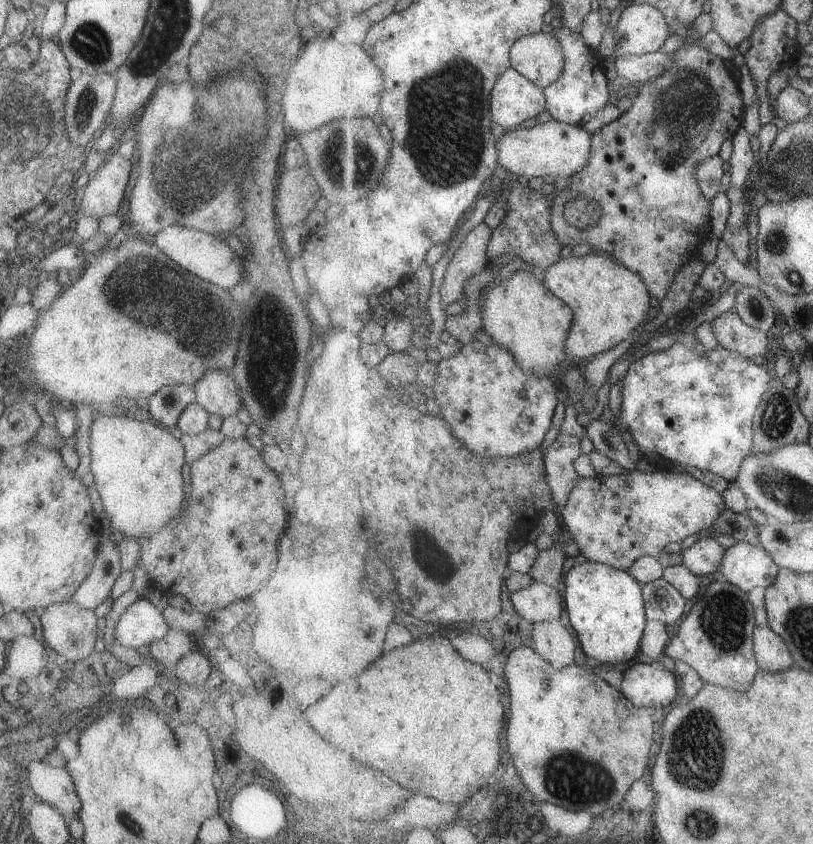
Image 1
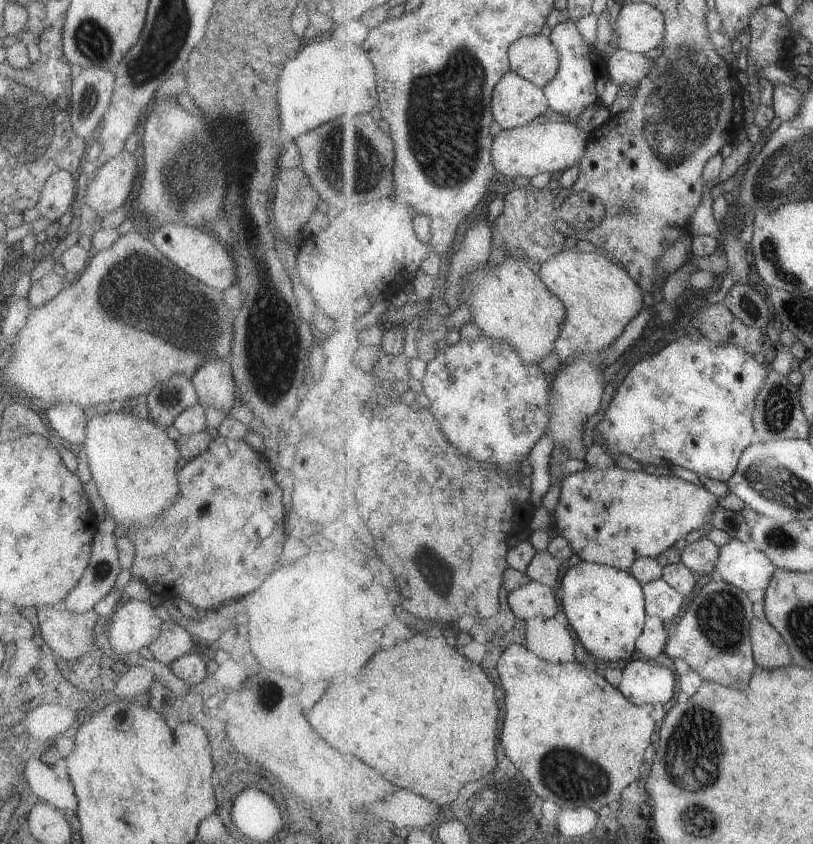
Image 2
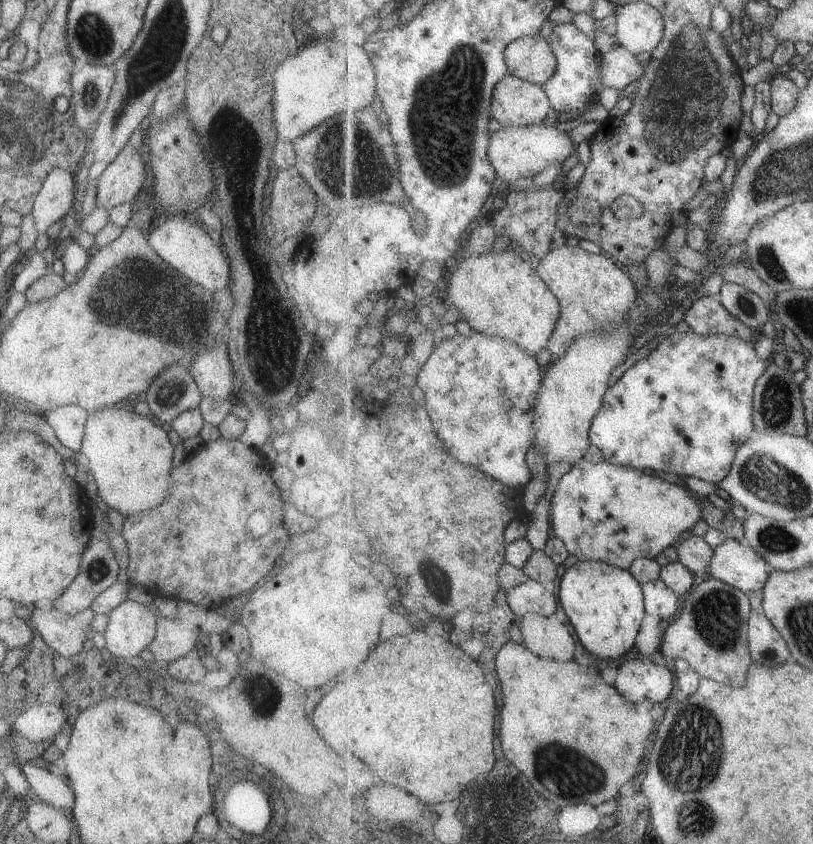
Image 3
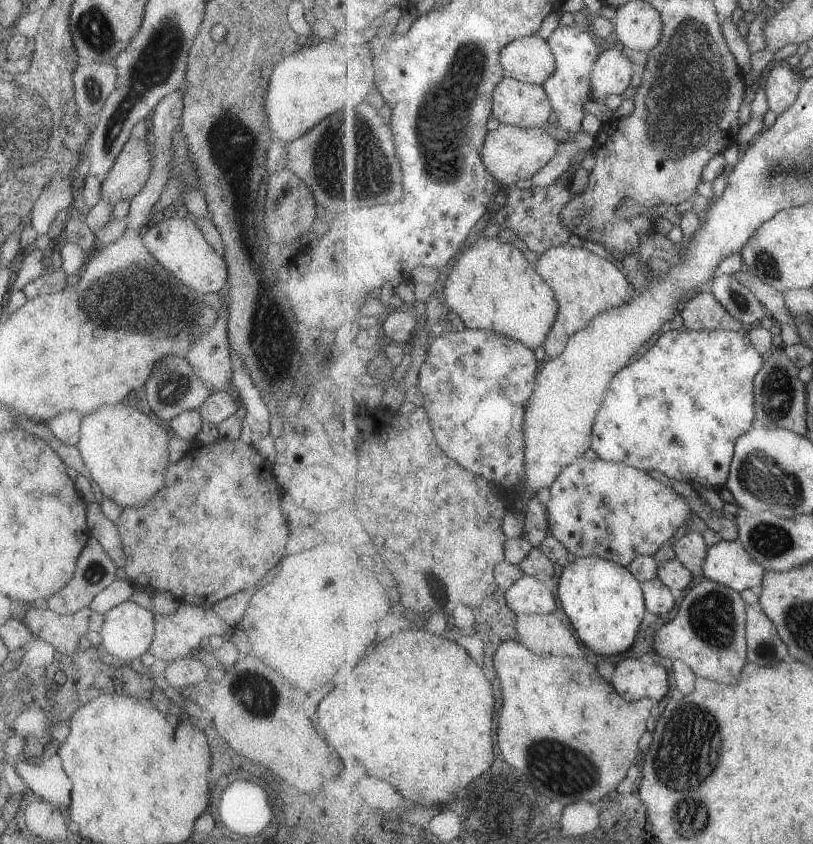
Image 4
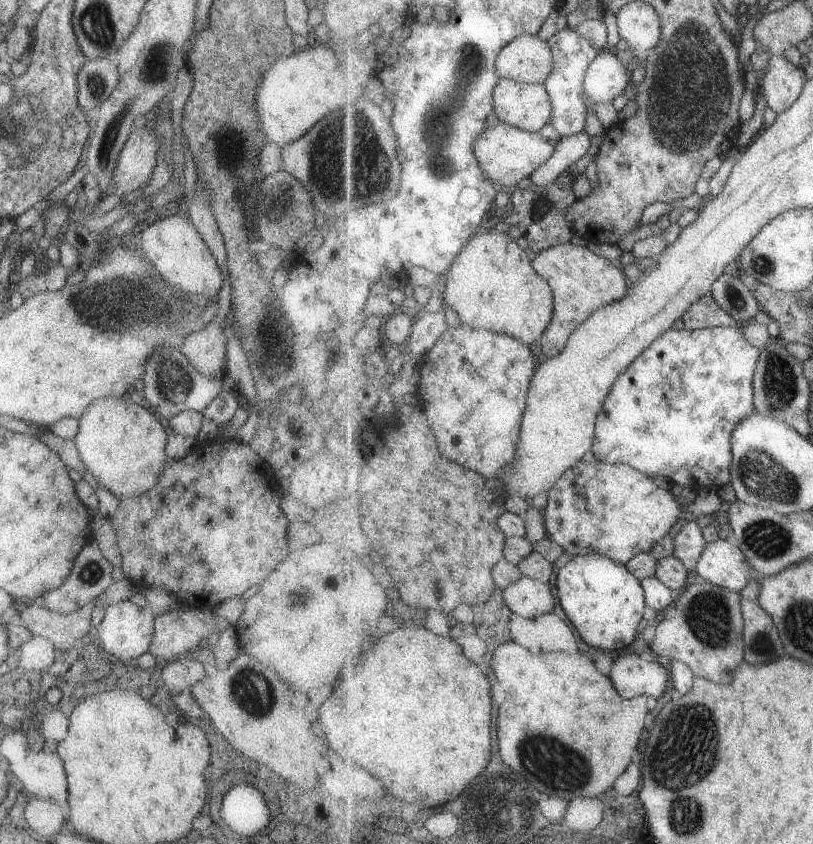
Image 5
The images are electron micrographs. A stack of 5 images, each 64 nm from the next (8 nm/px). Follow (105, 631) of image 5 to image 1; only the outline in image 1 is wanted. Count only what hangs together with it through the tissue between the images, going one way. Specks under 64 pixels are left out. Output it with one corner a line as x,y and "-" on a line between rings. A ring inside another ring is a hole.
138,598
123,612
114,628
114,639
123,648
137,649
163,638
169,626
147,598

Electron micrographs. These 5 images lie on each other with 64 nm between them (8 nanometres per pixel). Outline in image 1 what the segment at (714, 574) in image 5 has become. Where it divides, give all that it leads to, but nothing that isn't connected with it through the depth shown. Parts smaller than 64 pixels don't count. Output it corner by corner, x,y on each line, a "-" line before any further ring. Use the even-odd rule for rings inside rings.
737,541
735,546
725,549
723,562
721,562
719,576
724,580
735,583
748,593
758,587
768,589
777,582
780,566
768,550
761,545
753,545
745,541

